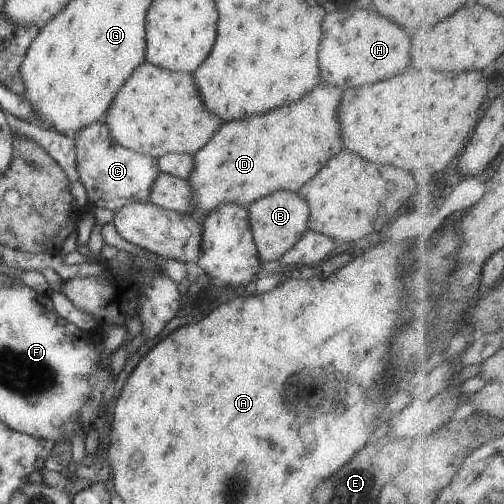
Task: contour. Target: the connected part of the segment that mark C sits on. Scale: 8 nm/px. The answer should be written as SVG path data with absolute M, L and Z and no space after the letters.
M103 119L76 130L72 139L76 150L75 168L85 187L89 208L95 212L104 208L116 211L123 205L148 202L151 185L160 173L156 158L117 144Z

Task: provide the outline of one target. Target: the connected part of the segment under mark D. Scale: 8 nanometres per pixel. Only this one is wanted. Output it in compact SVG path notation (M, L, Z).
M319 82L309 94L301 95L299 100L285 103L283 106L271 110L246 116L242 119L233 119L223 123L213 136L193 154L194 167L189 175L188 183L192 188L192 210L189 212L199 222L204 216L221 203L241 203L249 205L262 196L281 189L297 192L303 182L307 182L317 170L341 150L341 140L337 136L339 124L335 118L337 104L341 100L341 90Z

